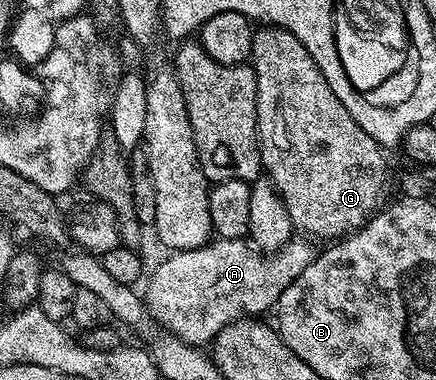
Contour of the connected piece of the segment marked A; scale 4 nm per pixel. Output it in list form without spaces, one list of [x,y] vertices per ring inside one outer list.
[[[217,238],[194,250],[178,250],[170,253],[153,270],[149,278],[149,291],[144,291],[143,301],[148,309],[150,319],[157,322],[166,334],[173,334],[189,346],[205,348],[212,343],[217,334],[228,322],[235,322],[245,316],[261,316],[264,310],[272,311],[277,305],[277,297],[286,290],[303,272],[307,264],[315,257],[314,243],[309,240],[296,242],[290,240],[276,251],[275,256],[258,255],[240,238]]]

